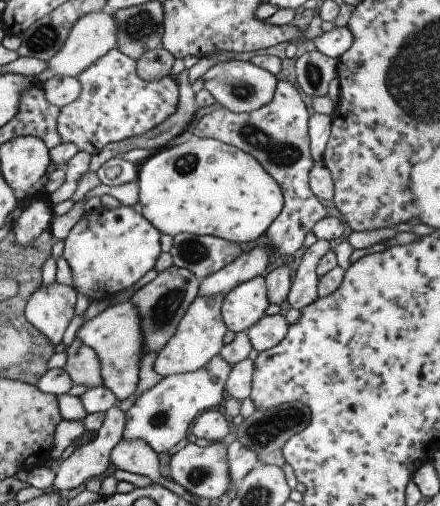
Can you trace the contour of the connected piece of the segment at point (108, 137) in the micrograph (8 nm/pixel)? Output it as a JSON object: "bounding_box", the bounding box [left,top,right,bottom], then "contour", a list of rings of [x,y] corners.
{"bounding_box":[56,48,178,155],"contour":[[[117,48],[108,50],[101,58],[97,58],[93,64],[87,66],[87,69],[81,70],[81,72],[75,76],[75,80],[79,83],[81,92],[79,92],[79,96],[77,96],[73,102],[70,102],[60,108],[59,114],[56,118],[56,131],[57,134],[59,134],[61,143],[74,144],[78,151],[82,150],[83,152],[88,152],[90,155],[96,153],[98,150],[101,150],[101,147],[105,146],[107,143],[116,143],[120,140],[131,138],[132,136],[141,136],[141,134],[145,134],[145,132],[153,130],[155,126],[161,124],[167,117],[170,117],[176,111],[178,103],[178,84],[176,83],[176,80],[171,75],[149,81],[139,78],[136,73],[136,61],[128,56],[125,56],[125,54],[121,54]]]}

